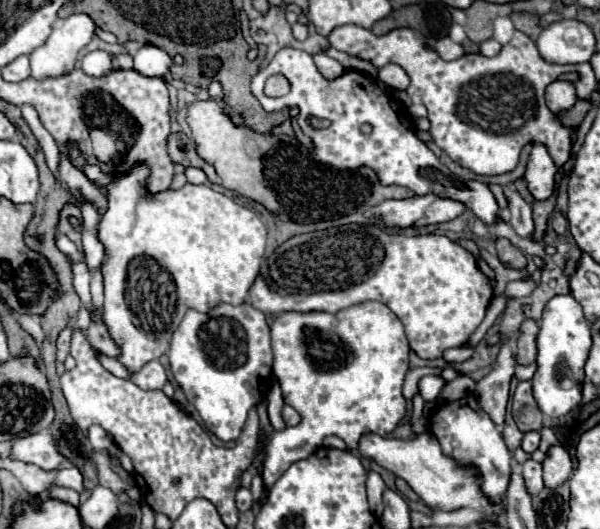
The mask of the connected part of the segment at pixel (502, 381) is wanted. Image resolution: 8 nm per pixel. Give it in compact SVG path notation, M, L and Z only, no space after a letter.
M505 342L501 344L501 352L497 356L497 364L493 370L477 382L477 398L479 406L491 416L491 420L497 426L503 426L505 422L505 408L509 400L509 382L513 378L515 370L515 354L513 344Z

